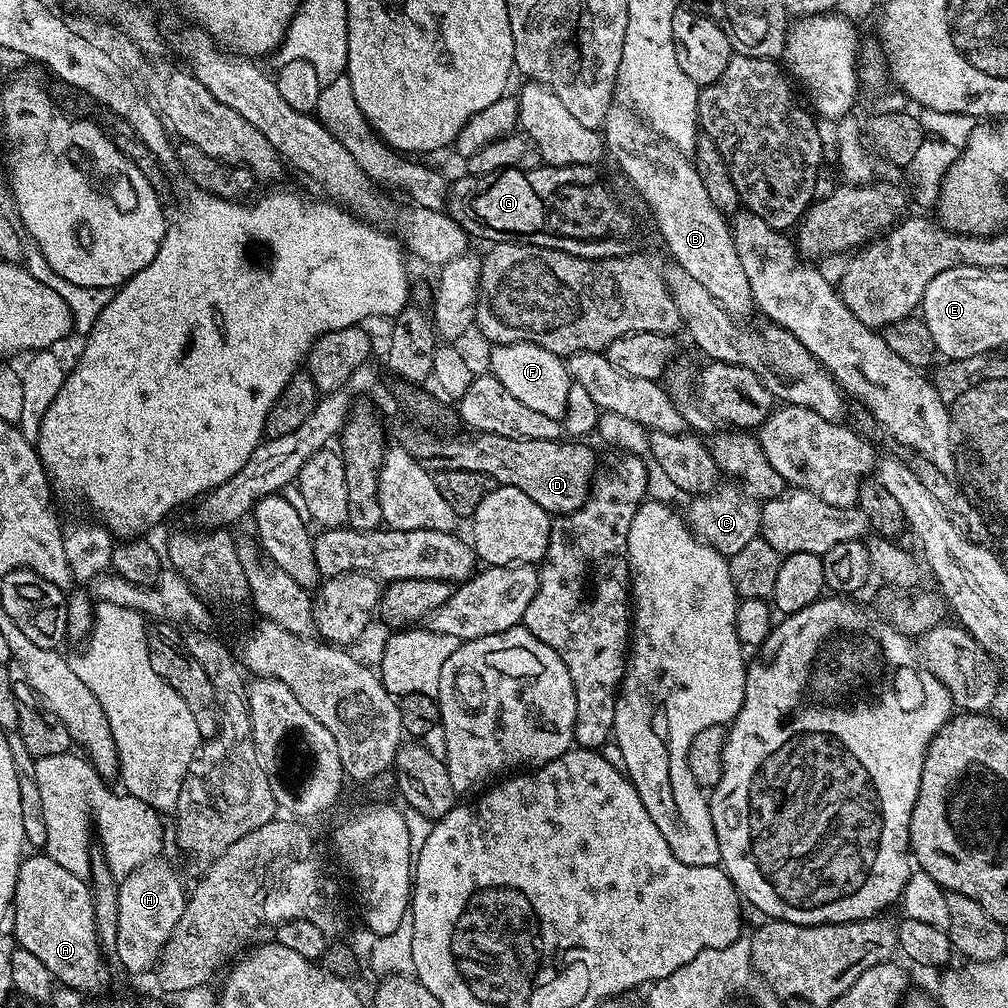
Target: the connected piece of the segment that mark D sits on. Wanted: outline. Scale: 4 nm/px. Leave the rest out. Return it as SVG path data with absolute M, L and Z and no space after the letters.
M493 432L470 436L439 436L423 433L419 457L434 472L450 469L474 470L484 473L497 485L514 485L529 495L549 514L568 515L588 499L596 468L596 454L582 442L562 442L561 439L512 439Z

